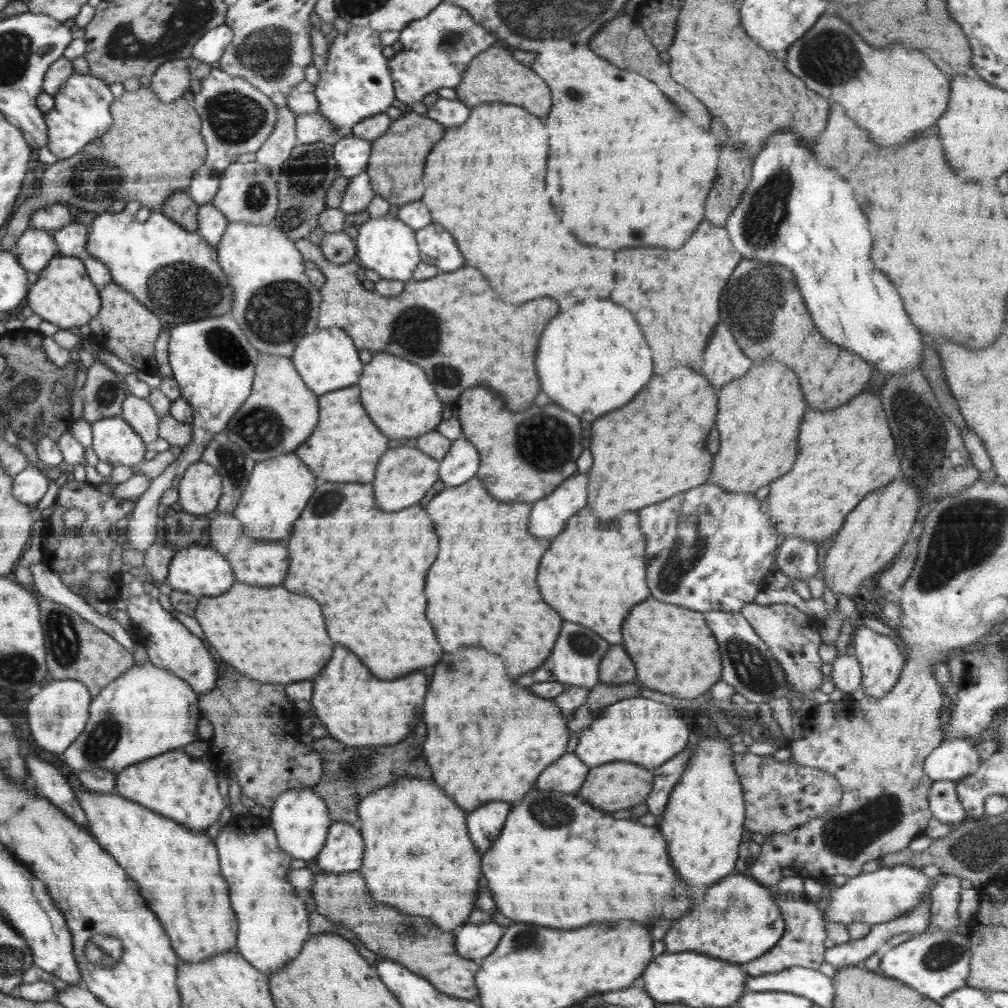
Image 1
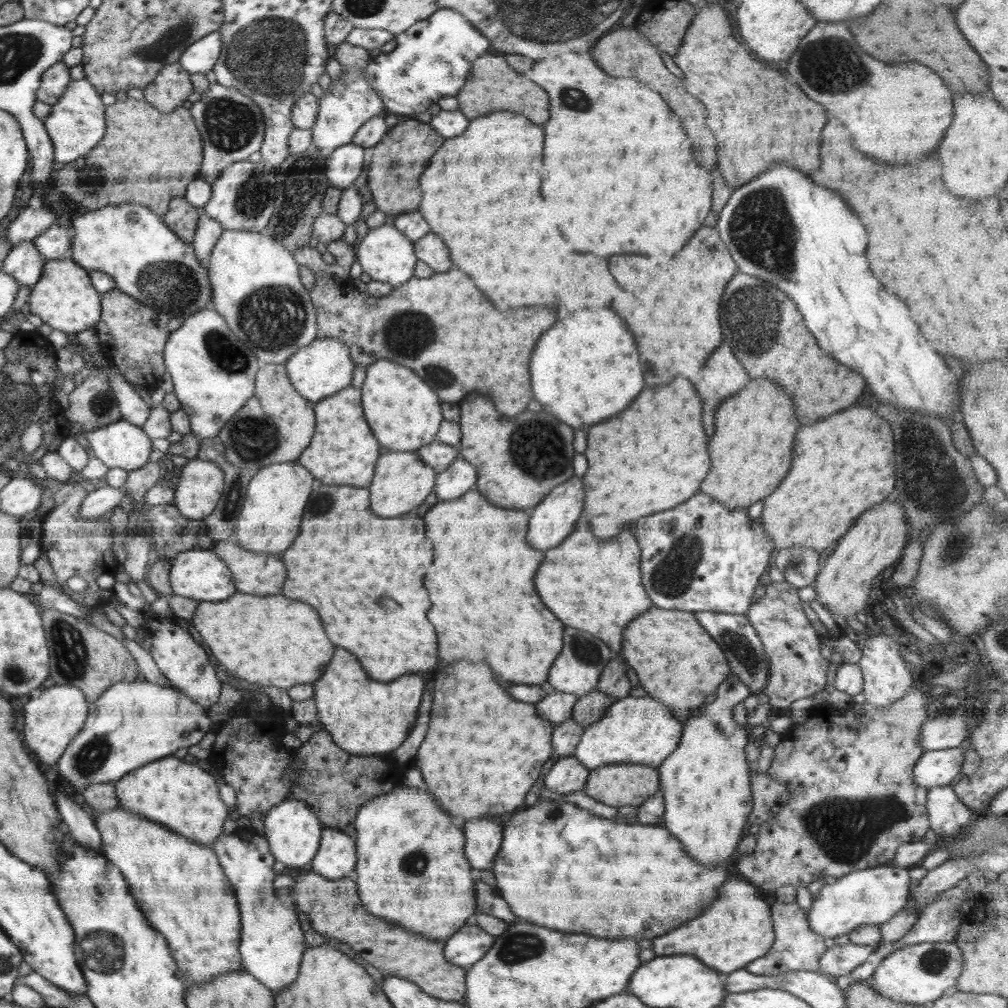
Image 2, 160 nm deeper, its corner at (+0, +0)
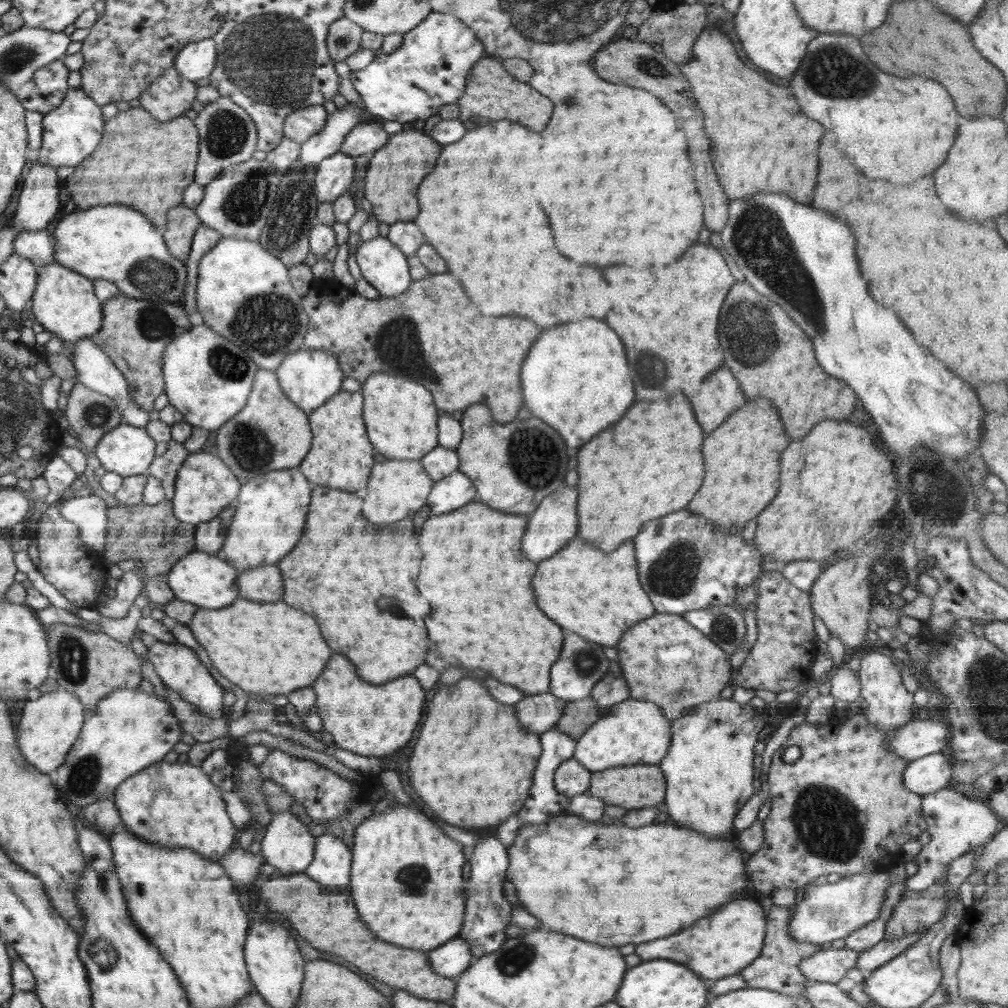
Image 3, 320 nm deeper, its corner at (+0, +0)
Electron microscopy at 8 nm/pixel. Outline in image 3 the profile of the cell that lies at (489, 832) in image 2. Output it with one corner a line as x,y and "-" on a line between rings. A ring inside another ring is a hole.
496,836
479,837
474,849
468,851
471,874
466,881
465,915
457,937
470,945
474,958
482,958
498,950
507,939
507,928
512,924
513,906
504,897
504,881
509,865
508,851
-
474,850
474,852
472,852

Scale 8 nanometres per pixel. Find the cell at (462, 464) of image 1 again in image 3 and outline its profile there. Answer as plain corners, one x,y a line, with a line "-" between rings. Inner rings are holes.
459,470
434,483
427,498
431,514
444,514
478,499
472,481

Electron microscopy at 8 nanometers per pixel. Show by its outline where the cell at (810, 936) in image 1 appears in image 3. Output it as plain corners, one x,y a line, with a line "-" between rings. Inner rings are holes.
795,904
792,906
772,906
767,915
764,946
760,956
757,956
739,974
750,988
764,988
785,994
786,996
802,995
806,988
807,978
799,973
798,963
807,956
813,956
821,949
822,944
798,942
789,935
788,923
793,915

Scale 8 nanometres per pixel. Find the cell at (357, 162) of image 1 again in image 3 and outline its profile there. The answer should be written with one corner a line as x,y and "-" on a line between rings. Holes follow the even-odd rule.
339,151
320,162
314,187
318,202
333,202
348,193
355,169
355,158

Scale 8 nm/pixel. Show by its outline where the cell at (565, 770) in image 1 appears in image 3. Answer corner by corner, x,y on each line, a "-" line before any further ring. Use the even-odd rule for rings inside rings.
574,757
558,765
553,776
555,789
566,796
586,793
593,772
585,769

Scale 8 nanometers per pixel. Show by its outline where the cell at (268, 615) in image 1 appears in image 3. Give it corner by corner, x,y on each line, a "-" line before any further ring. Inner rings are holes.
239,597
232,605
218,610
200,607
184,629
193,633
196,642
205,648
216,670
246,692
286,695
310,686
332,656
316,620
284,602
258,604

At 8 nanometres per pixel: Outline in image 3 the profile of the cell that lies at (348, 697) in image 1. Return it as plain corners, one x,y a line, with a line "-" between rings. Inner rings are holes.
340,654
330,658
312,688
316,692
317,713
323,720
322,730
332,734
338,747
360,756
383,758
408,744
422,718
422,706
426,702
424,690
414,676
374,686
360,680
350,660

